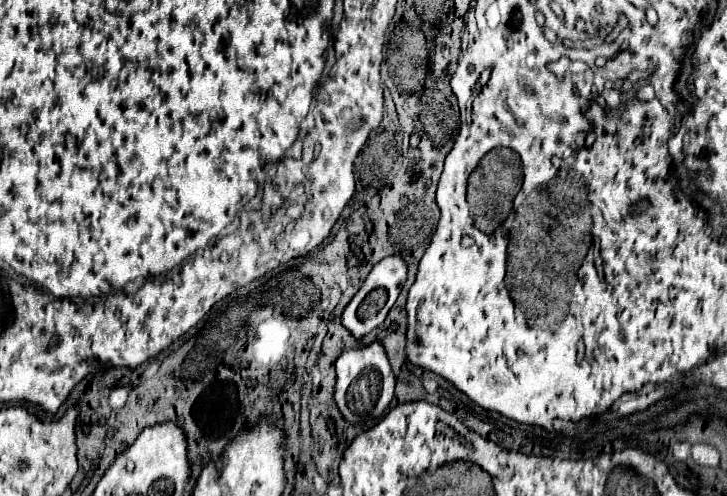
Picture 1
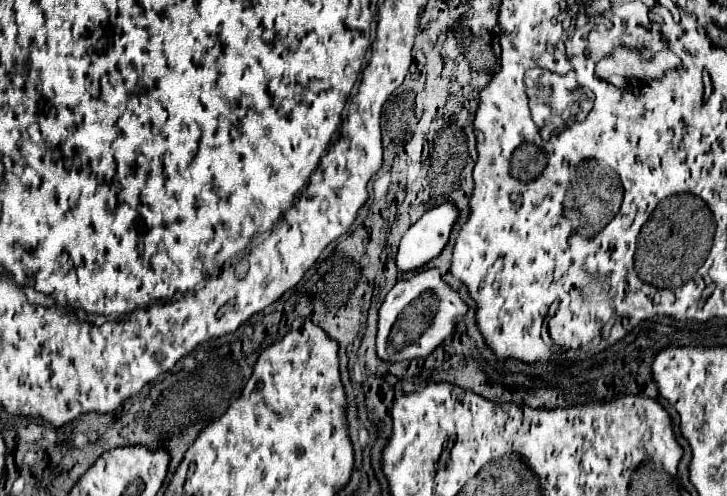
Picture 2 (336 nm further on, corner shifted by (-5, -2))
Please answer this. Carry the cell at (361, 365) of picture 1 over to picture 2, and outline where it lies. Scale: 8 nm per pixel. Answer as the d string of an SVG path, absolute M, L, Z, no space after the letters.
M436 267L406 275L398 279L380 307L376 353L388 363L426 357L456 333L456 325L466 313L468 305L460 299L460 293L442 279Z

